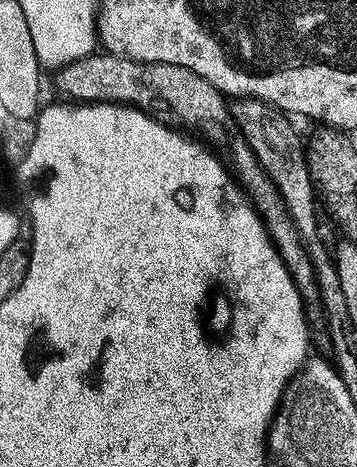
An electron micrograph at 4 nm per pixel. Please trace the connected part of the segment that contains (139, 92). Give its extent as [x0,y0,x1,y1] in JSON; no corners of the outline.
[52,51,321,309]

